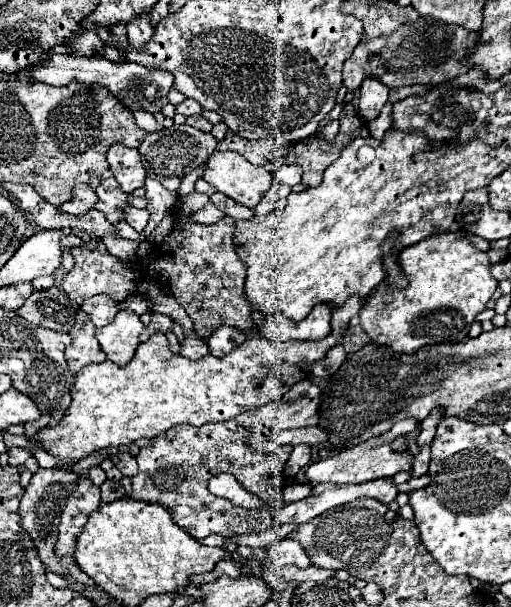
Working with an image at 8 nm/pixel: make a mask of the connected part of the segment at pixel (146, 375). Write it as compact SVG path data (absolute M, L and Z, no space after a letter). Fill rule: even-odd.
M350 296L348 302L342 306L332 308L332 334L328 334L324 340L290 340L290 342L274 342L270 338L260 338L260 336L248 336L242 344L238 344L230 354L216 358L212 354L200 358L200 360L190 360L184 358L182 354L174 354L170 350L170 344L166 340L166 334L158 332L154 334L148 342L142 342L130 360L128 366L118 366L110 360L102 364L90 364L86 366L80 374L76 374L76 382L72 386L72 404L66 410L66 416L60 424L46 428L36 434L36 444L40 442L44 450L48 450L52 456L60 460L60 464L70 464L86 458L92 452L110 448L110 446L120 446L120 444L130 444L138 438L156 438L164 434L168 428L176 424L190 424L190 426L202 426L206 422L224 422L234 418L236 414L242 414L246 410L256 410L272 400L280 400L284 392L288 392L296 382L306 378L310 374L310 368L314 362L322 360L326 352L336 346L344 332L350 326L350 320L358 316L362 306L366 304L366 298Z

